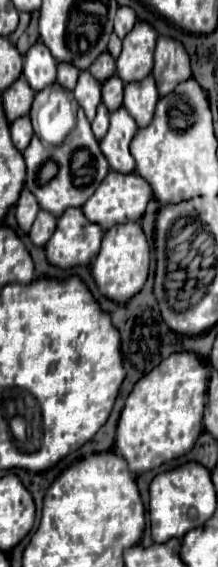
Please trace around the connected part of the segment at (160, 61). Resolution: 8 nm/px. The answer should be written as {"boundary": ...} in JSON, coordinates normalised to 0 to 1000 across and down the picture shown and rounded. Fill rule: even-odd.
{"boundary":[[[725,65],[716,76],[716,111],[697,132],[716,136],[734,171],[761,171],[798,160],[798,153],[835,143],[862,143],[872,132],[872,104],[826,72],[780,65]]]}

